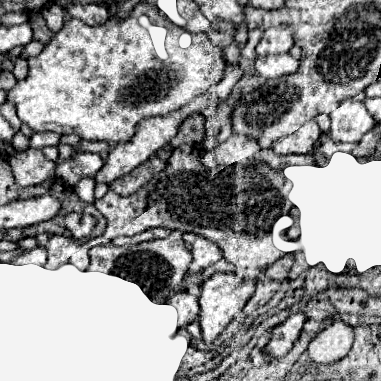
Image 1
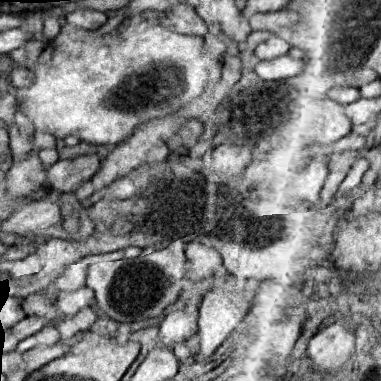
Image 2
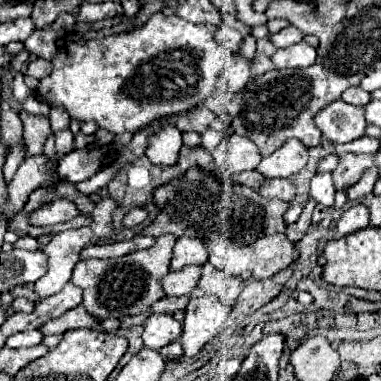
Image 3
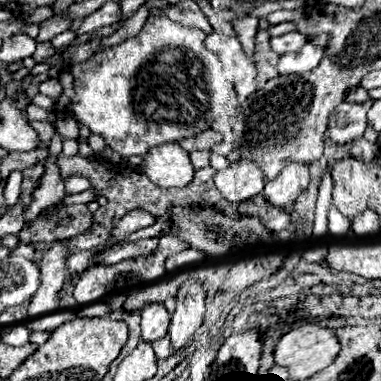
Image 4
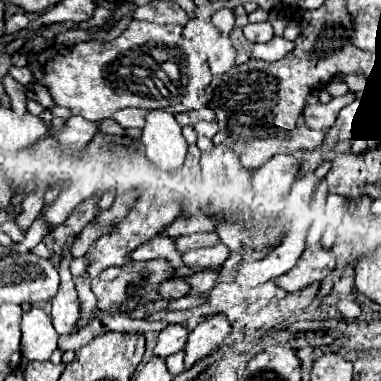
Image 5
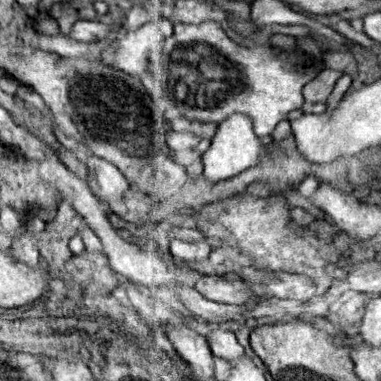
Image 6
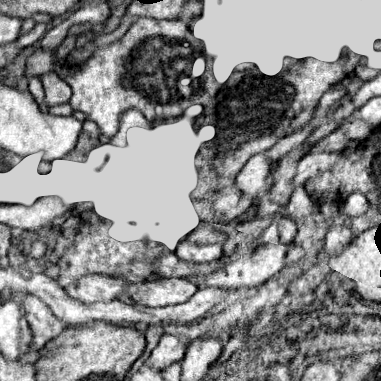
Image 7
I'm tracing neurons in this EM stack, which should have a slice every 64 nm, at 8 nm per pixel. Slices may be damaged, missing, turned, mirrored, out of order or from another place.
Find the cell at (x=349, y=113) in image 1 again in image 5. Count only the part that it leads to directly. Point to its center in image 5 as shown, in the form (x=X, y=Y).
(x=322, y=117)

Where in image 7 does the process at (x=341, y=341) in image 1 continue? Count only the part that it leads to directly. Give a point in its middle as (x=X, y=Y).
(x=318, y=380)

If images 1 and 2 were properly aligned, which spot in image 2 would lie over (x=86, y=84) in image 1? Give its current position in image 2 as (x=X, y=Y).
(x=84, y=87)

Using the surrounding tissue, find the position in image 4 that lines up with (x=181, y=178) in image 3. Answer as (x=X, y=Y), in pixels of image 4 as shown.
(x=189, y=194)

